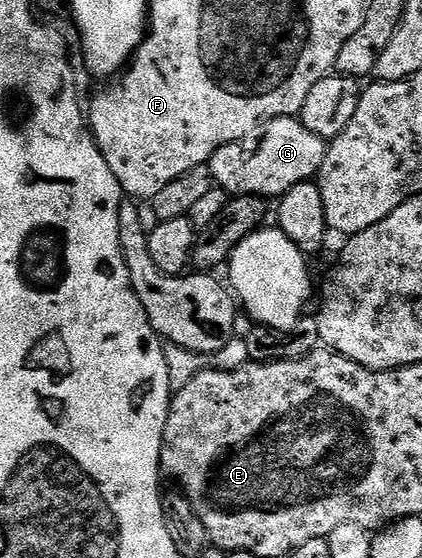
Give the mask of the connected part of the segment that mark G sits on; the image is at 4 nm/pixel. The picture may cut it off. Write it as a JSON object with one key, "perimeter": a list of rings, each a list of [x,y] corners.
{"perimeter":[[[296,117],[269,121],[263,133],[264,138],[253,153],[244,154],[245,146],[240,143],[223,145],[208,162],[213,182],[229,195],[279,199],[290,187],[313,180],[319,174],[324,156],[328,154],[329,142],[325,138],[314,135],[314,131],[306,131]]]}

